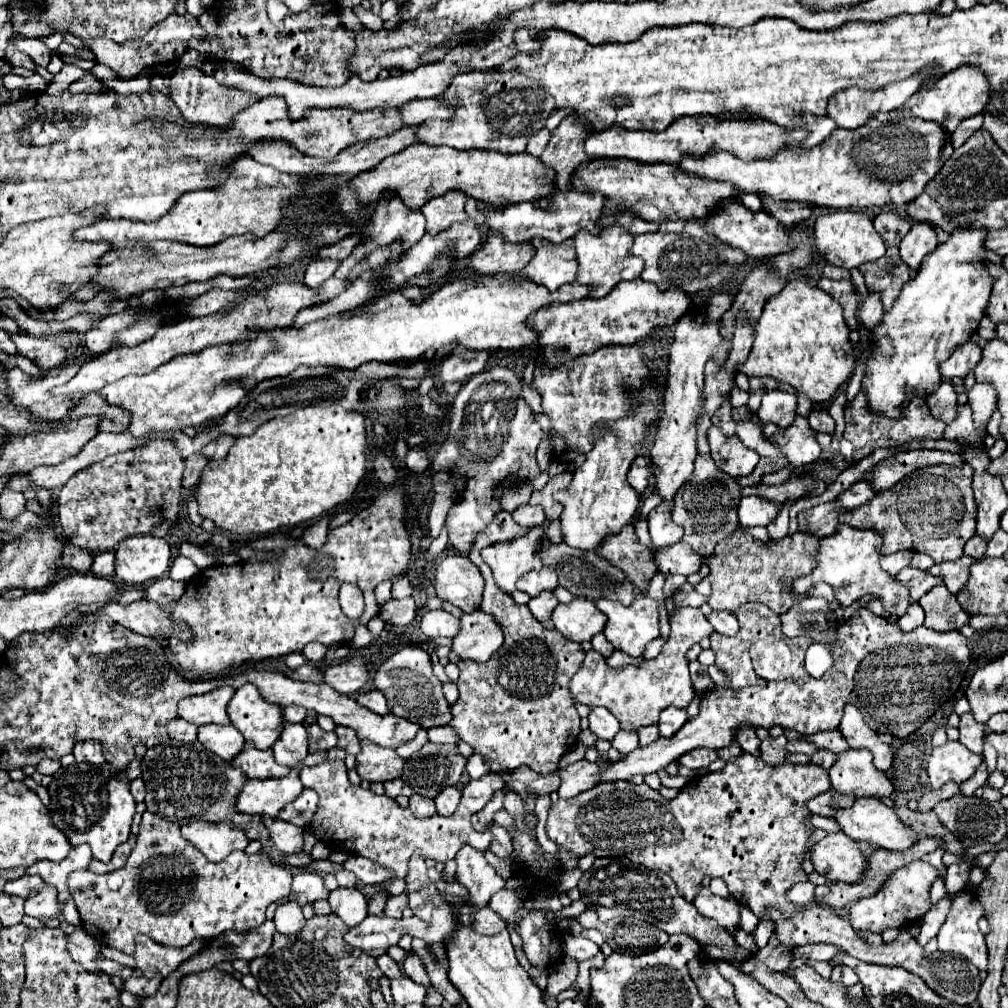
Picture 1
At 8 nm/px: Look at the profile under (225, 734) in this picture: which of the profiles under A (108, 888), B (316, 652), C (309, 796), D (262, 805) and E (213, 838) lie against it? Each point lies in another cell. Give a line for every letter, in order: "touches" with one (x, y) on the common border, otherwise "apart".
A: apart
B: apart
C: apart
D: apart
E: apart

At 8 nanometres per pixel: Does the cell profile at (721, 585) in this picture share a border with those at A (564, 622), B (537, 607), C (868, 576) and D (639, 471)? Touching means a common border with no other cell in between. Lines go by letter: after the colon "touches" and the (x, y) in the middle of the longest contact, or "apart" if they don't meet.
A: apart
B: apart
C: touches (813, 568)
D: apart

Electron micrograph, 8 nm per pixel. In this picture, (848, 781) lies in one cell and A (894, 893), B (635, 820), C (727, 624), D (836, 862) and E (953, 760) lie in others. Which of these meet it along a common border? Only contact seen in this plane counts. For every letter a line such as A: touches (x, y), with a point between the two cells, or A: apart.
A: apart
B: touches (829, 780)
C: apart
D: apart
E: apart

